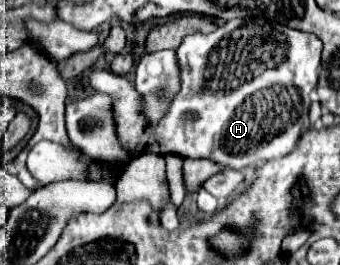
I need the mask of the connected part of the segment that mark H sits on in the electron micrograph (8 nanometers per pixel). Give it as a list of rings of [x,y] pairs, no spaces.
[[[255,18],[231,20],[211,34],[185,36],[181,46],[175,50],[179,56],[181,88],[159,122],[151,122],[143,116],[143,98],[127,80],[127,76],[95,68],[89,72],[87,82],[93,90],[113,98],[115,136],[119,138],[119,144],[131,154],[131,158],[147,152],[161,156],[175,154],[181,158],[207,158],[223,168],[243,170],[259,162],[283,158],[295,148],[299,134],[309,128],[309,94],[319,80],[321,50],[323,42],[315,34],[293,30],[281,24],[259,26]]]

